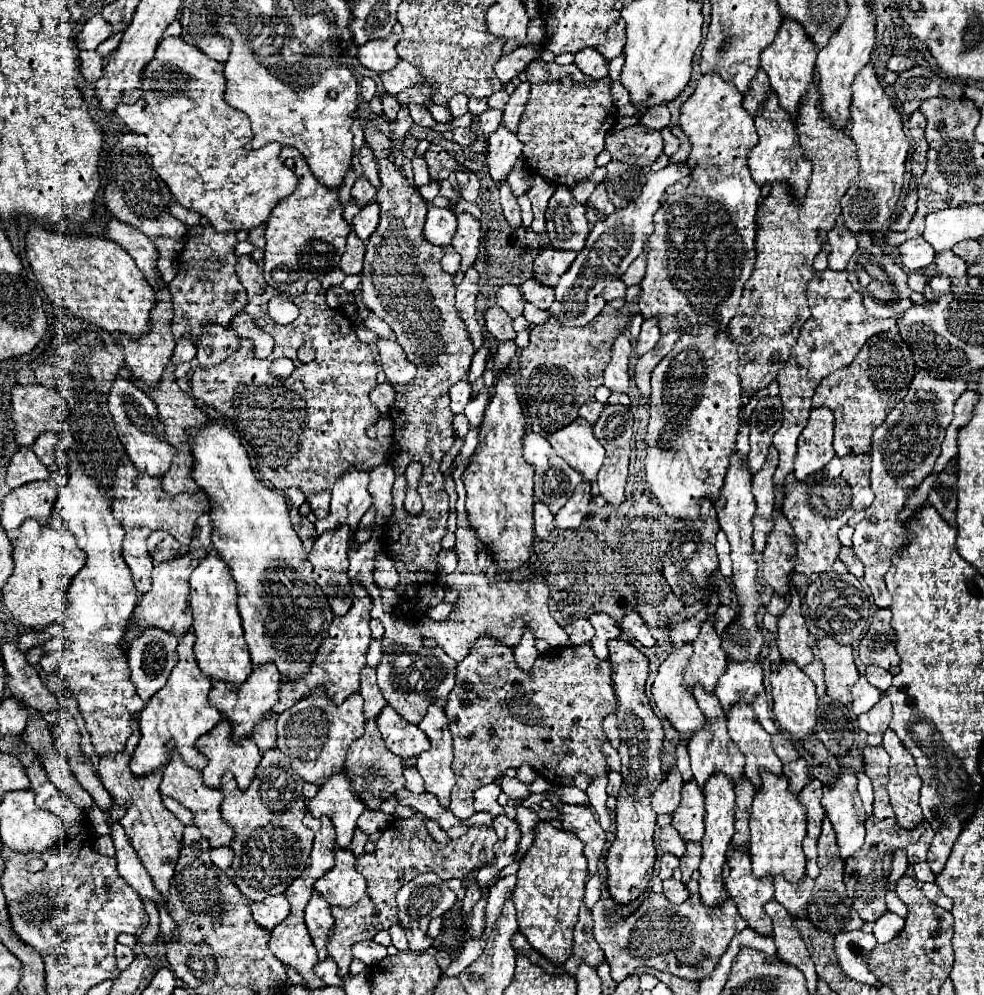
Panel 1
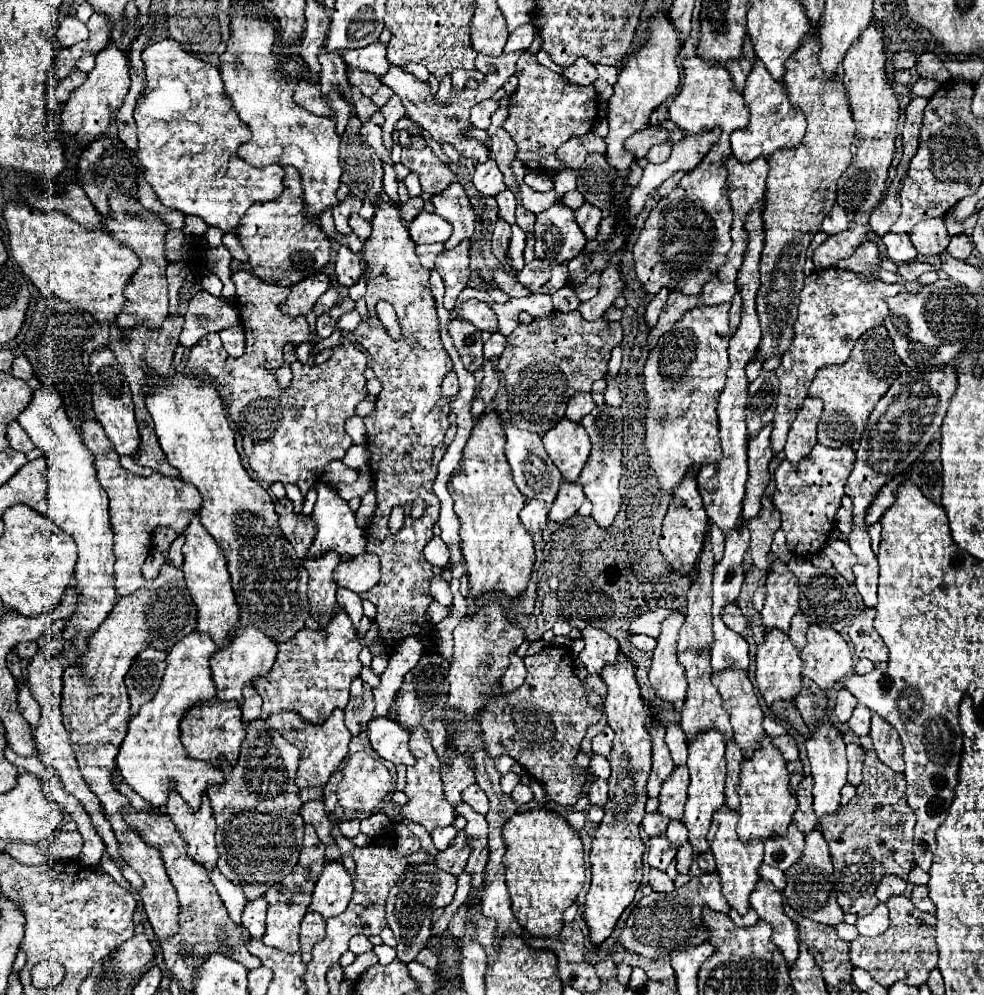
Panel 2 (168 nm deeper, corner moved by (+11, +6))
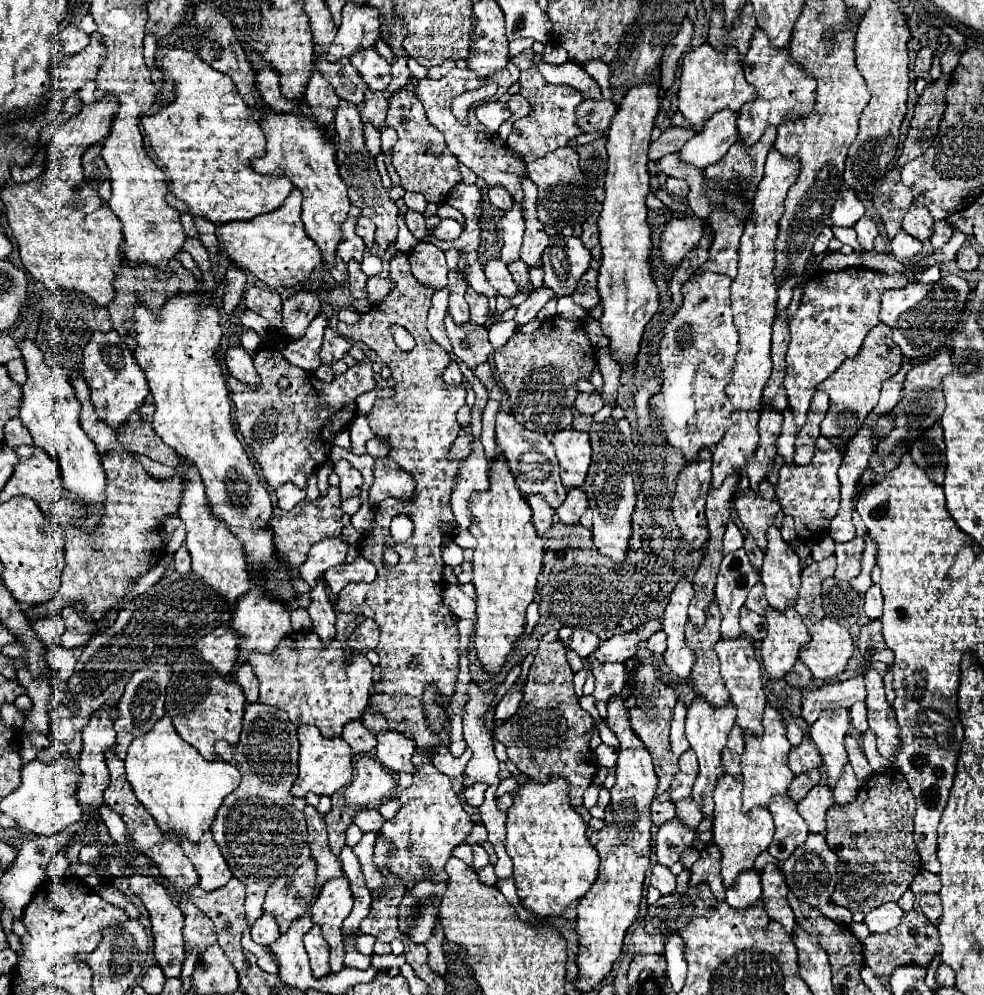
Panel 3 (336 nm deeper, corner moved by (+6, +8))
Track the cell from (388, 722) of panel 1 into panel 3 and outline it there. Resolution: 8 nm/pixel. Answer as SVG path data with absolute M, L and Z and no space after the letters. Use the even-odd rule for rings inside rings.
M387 730L383 734L377 736L377 748L375 754L379 758L379 762L389 768L391 772L399 774L399 772L415 772L415 766L411 764L411 756L415 754L415 740Z

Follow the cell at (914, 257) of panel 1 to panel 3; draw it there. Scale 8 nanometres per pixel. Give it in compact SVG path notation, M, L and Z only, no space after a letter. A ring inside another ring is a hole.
M901 230L893 240L891 240L891 252L895 254L895 258L903 264L911 262L919 252L923 250L923 244L919 240L915 240L911 234L907 234L905 230Z

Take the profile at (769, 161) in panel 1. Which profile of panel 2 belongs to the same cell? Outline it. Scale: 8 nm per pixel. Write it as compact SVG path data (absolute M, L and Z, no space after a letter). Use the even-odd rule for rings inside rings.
M760 60L754 62L754 68L746 80L746 88L744 88L742 96L750 110L750 122L746 128L730 134L732 154L742 164L748 164L760 156L768 158L772 152L782 150L782 148L798 148L798 144L802 142L802 136L806 132L806 118L798 106L790 104L784 84L778 80L772 80L770 74L766 72L766 68L762 68Z

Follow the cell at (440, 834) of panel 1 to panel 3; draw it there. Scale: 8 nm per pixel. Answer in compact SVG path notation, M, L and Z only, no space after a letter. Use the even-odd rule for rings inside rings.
M469 844L457 846L452 855L463 860L468 868L472 868L473 852Z

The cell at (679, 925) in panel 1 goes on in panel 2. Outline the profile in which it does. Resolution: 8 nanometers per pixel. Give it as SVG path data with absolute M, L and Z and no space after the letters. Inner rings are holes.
M702 874L698 878L692 878L686 886L676 888L670 894L652 892L650 896L642 896L634 904L628 920L624 922L616 940L616 948L630 950L652 960L660 960L668 958L672 952L682 952L688 946L704 944L710 936L706 924L702 924L704 906L714 912L730 912L730 904L722 896L718 874Z

